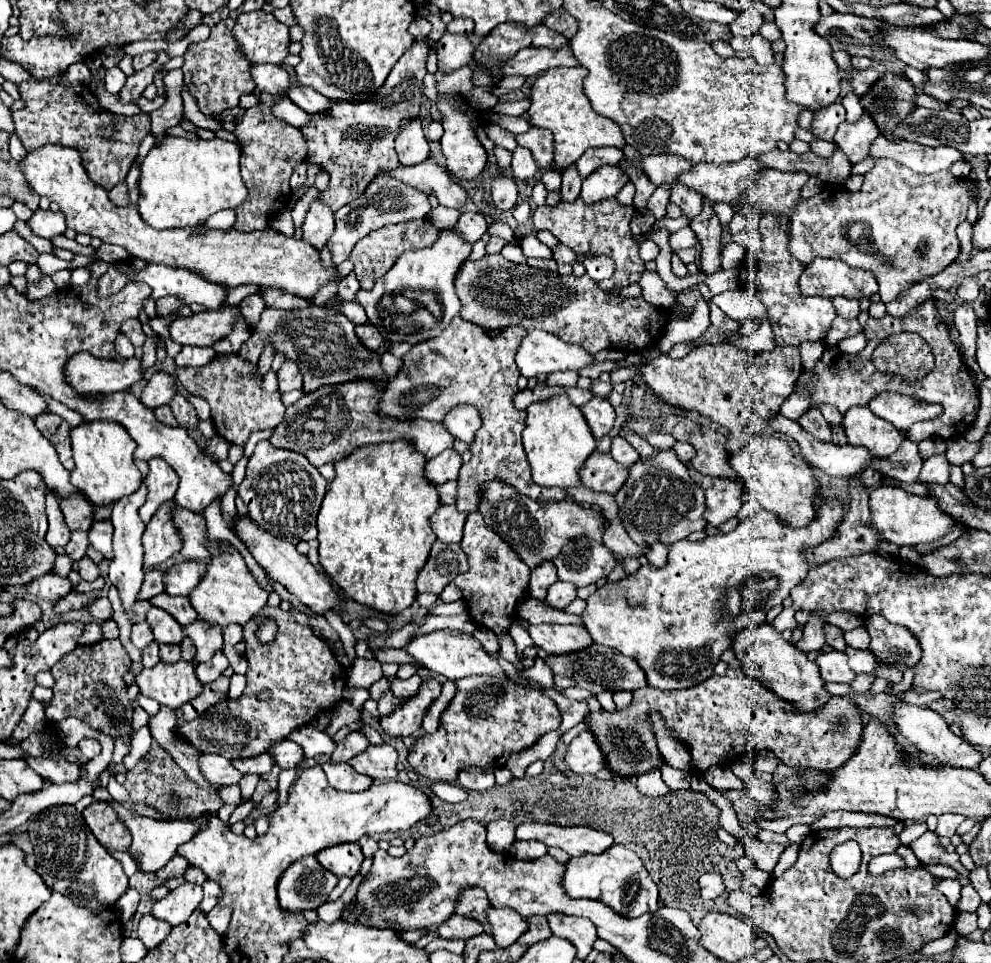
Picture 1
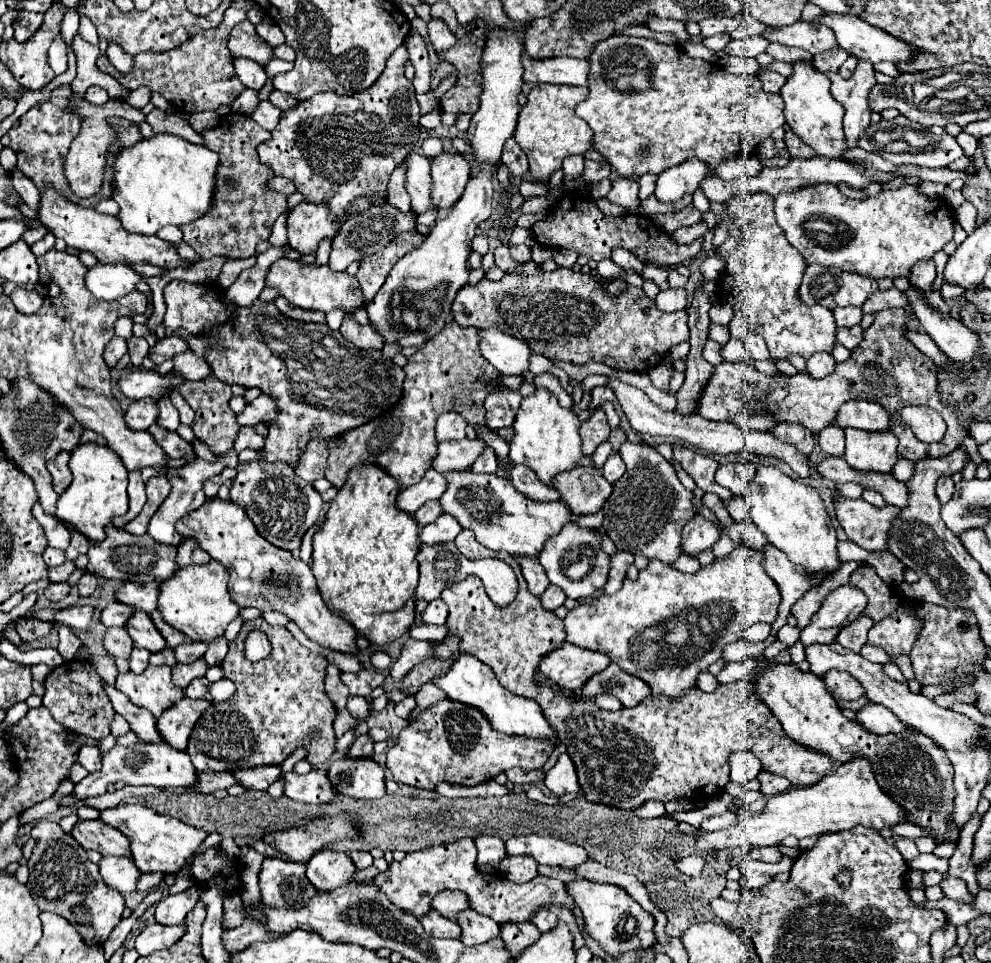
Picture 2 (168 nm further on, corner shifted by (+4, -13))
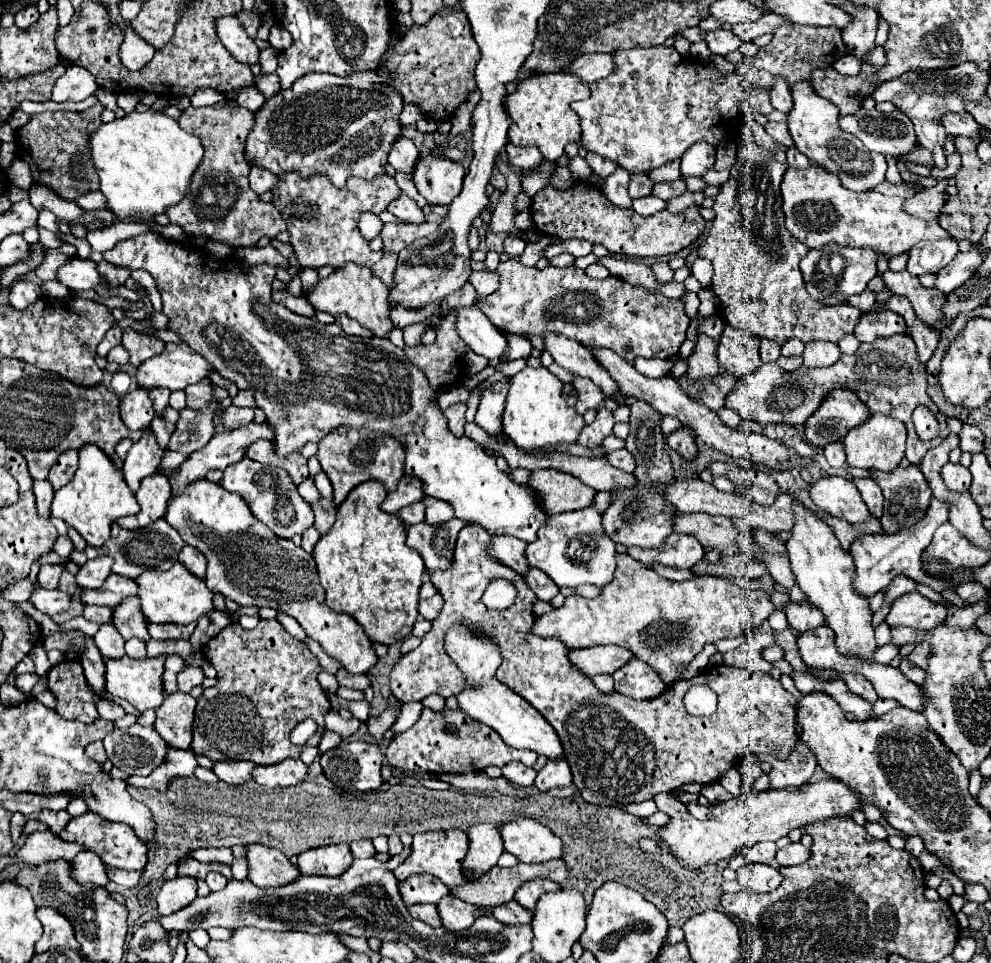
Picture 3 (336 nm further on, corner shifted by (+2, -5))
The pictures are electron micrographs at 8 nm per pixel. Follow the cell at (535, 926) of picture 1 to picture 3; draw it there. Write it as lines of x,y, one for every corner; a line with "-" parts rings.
510,900
506,904
500,904
500,906
494,906
492,908
492,916
502,922
502,924
508,924
508,926
514,926
514,924
530,924
532,922
532,912
528,912
524,906
520,906
516,900

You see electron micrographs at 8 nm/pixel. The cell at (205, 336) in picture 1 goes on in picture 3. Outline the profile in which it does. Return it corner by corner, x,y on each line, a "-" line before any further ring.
132,328
124,330
122,346
128,350
132,366
140,366
146,358
152,358
152,356
160,354
160,350
164,348
164,342
152,338
150,332
152,332
150,328
144,330
144,332
134,332

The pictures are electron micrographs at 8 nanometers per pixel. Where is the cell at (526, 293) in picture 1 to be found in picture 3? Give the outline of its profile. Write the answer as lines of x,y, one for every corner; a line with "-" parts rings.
506,260
500,262
496,272
500,274
500,290
476,300
476,306
500,330
520,336
524,336
524,332
538,336
544,332
558,332
584,346
588,344
588,348
614,350
628,362
638,356
662,360
676,358
686,340
690,320
684,314
684,302
670,300
658,290
634,286
616,276
594,280
574,266
546,266
538,270

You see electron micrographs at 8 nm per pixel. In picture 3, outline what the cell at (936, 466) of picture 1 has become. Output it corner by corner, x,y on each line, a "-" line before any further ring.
948,462
944,468
942,468
942,478
946,482
946,486
954,492
964,492
970,488
970,482
972,482
972,476
968,472
968,468
964,468
962,464
952,464

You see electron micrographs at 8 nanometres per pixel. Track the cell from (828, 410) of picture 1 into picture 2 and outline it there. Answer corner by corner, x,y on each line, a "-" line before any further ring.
836,424
822,428
822,432
818,434
818,442
820,442
820,448
824,452
828,452
830,456
842,456
844,454
844,430
838,428

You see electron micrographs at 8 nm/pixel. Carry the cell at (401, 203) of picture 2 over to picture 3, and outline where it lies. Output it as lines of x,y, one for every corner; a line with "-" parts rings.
400,194
398,200
394,200
390,206
388,206
388,212
394,214
400,222
408,222
408,224
420,224
424,222
424,214
422,210
416,206
416,202
412,198
408,198
406,194

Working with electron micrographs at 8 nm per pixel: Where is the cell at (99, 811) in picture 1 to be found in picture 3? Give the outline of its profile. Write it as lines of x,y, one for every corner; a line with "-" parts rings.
86,812
80,818
72,818
68,822
68,826
60,832
60,836
66,842
78,842
78,844
86,846
88,850
96,852
104,860
106,866
120,868
120,870
142,870
146,866
148,846
138,836
134,836
132,828
128,824
108,822
100,816
96,816
94,812

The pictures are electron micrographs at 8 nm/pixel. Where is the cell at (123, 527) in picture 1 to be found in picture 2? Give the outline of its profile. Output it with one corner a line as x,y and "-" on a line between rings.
132,470
132,472
128,474
128,478
130,478
130,484
128,484
130,510
128,510
124,516
116,516
116,518
112,520
112,524
114,524
114,526
118,526
120,530
124,530
124,524
128,524
130,520
134,520
134,518
140,514
142,506
146,504
144,482
142,482
142,478
140,478
140,470

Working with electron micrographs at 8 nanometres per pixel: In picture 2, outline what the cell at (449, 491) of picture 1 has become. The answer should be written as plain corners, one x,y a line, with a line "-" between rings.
430,500
414,516
416,516
416,520
418,520
420,526
426,526
426,524
434,522
440,514
442,514
442,506
438,504
438,500

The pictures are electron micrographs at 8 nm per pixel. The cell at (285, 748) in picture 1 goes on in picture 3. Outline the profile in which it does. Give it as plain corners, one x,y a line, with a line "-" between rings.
232,760
232,762
214,762
212,764
212,772
222,780
222,782
228,782
228,784
244,784
244,782
248,782
248,780
252,780
252,776
250,776
250,772
252,772
252,768
254,768
256,764
252,764
252,762
236,762
236,760

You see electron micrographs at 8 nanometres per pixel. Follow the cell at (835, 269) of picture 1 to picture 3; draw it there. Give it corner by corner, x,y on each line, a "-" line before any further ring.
826,244
818,250
808,250
800,262
804,274
806,290
812,298
822,304
842,304
852,294
864,292
866,284
878,274
876,270
876,252
872,248
840,248
838,244

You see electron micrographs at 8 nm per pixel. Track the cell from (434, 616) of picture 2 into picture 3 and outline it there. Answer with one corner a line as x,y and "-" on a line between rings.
434,594
432,598
418,602
418,610
420,610
422,618
426,618
426,620
434,620
440,614
442,606
444,606
444,600
440,594

